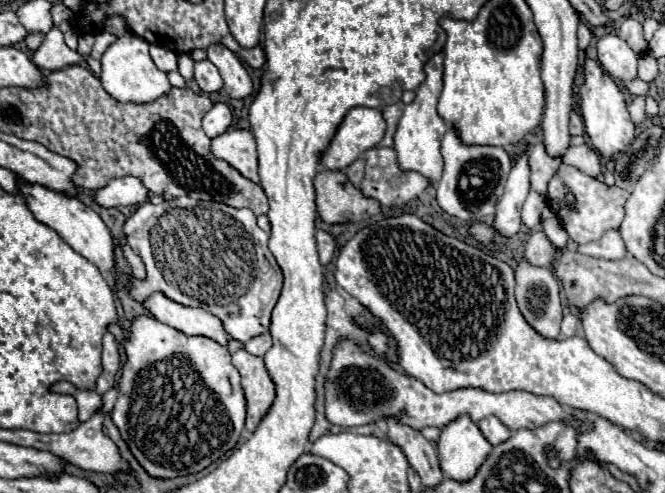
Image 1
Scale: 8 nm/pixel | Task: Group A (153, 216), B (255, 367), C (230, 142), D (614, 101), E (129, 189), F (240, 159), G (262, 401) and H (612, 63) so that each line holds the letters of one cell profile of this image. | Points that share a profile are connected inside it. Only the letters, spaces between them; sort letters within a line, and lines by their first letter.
A
B G
C F
D
E
H

